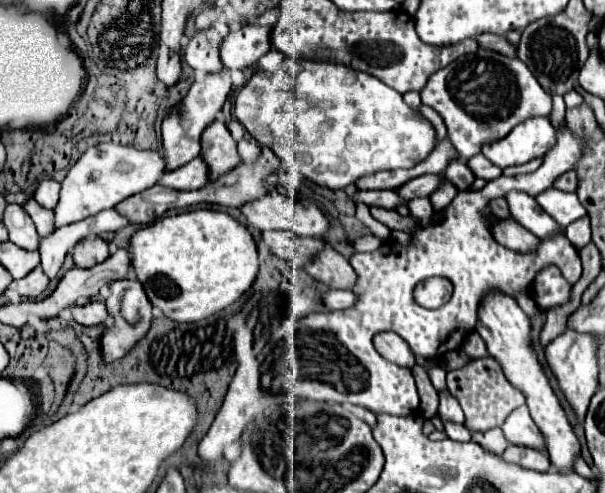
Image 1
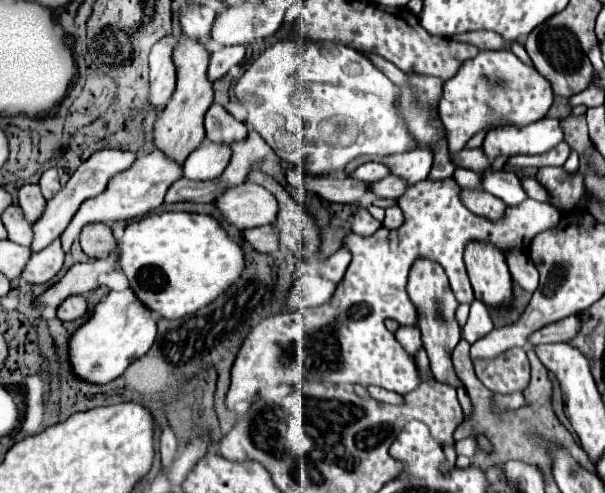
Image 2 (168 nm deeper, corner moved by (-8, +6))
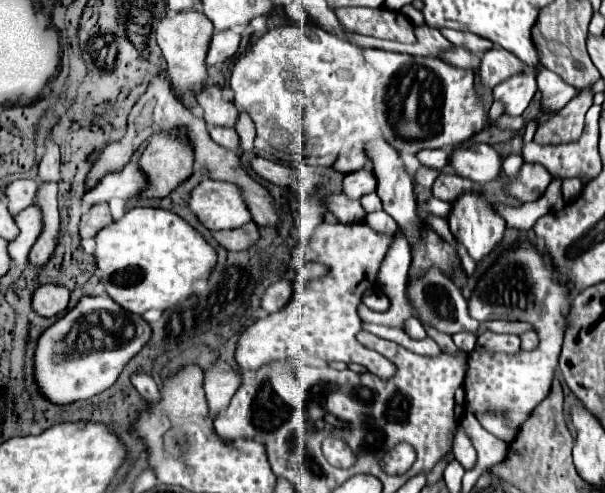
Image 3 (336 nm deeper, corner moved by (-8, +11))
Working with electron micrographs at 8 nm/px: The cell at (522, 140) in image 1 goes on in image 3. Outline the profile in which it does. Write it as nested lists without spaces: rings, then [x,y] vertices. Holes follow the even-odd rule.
[[[533,72],[511,76],[493,88],[493,98],[503,104],[503,112],[509,116],[521,116],[523,106],[531,102],[537,92]]]

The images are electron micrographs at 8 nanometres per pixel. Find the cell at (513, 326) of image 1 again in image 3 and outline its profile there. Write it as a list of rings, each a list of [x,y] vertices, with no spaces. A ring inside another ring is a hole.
[[[463,194],[447,220],[451,234],[465,246],[475,264],[481,264],[503,240],[505,220],[479,194]]]

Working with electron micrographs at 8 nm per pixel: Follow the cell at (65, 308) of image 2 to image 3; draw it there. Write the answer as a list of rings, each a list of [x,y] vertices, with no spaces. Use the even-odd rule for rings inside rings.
[[[41,286],[33,294],[33,310],[39,316],[57,316],[67,310],[71,292],[63,286]]]

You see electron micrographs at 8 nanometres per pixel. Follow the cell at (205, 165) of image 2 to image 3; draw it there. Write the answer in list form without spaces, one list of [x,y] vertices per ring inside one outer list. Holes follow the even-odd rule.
[[[209,128],[209,136],[215,144],[237,152],[239,150],[239,136],[235,128]]]

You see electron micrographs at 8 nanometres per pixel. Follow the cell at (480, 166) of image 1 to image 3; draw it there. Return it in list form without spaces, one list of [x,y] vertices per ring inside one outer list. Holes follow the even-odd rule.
[[[421,150],[417,152],[417,158],[423,166],[445,170],[451,162],[451,152],[449,150]]]

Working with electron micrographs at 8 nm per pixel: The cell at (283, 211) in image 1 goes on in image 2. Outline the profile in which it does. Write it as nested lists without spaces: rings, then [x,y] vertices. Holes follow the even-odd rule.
[[[243,181],[213,201],[219,213],[239,231],[271,225],[277,217],[277,199],[261,185]]]

